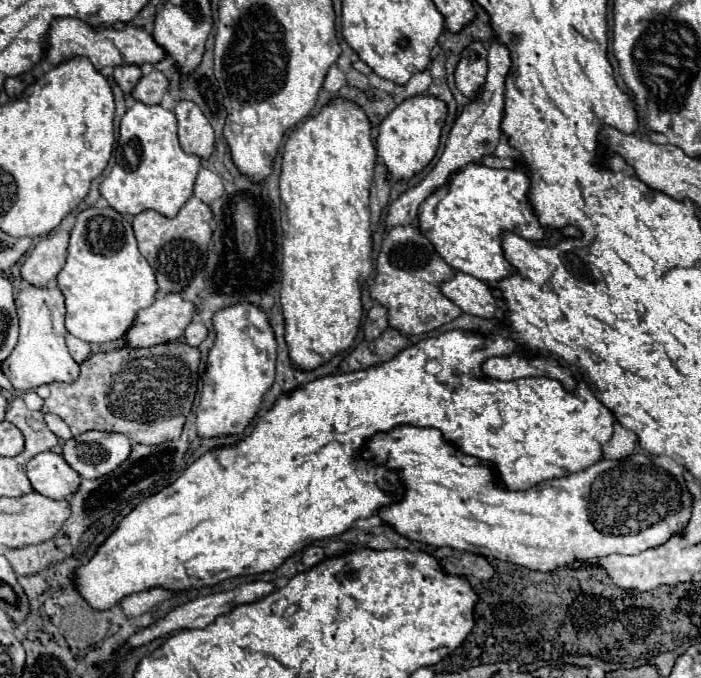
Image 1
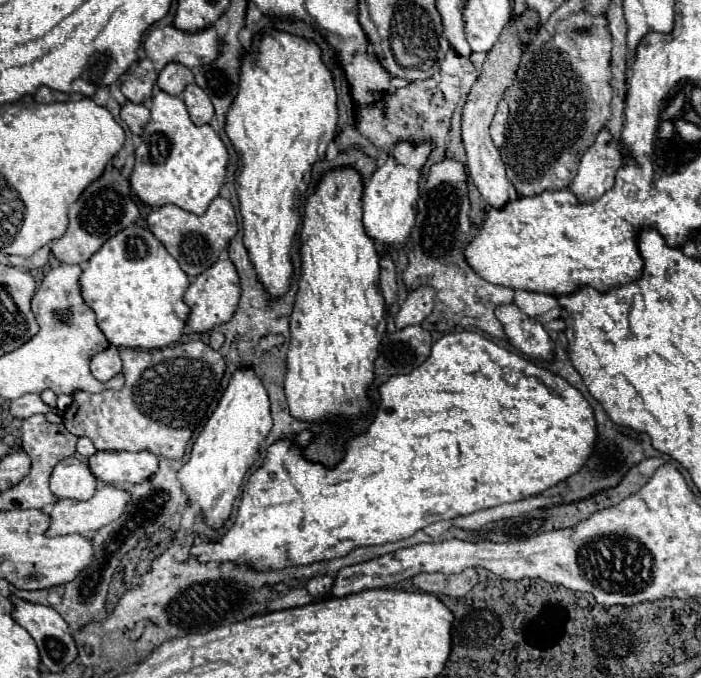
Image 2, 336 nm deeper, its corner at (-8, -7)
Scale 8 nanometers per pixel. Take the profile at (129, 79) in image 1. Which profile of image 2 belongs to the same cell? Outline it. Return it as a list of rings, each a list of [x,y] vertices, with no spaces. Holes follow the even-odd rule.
[[[127,101],[127,105],[121,109],[121,119],[127,123],[131,133],[141,135],[145,125],[149,123],[151,115],[149,115],[149,109],[145,105],[137,105],[137,103]]]

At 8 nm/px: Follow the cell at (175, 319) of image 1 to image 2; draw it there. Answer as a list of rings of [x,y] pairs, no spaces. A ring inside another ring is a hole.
[[[219,259],[207,271],[197,275],[185,293],[185,303],[191,307],[187,325],[197,333],[205,333],[215,325],[227,323],[237,311],[237,303],[239,303],[239,275],[231,259]]]

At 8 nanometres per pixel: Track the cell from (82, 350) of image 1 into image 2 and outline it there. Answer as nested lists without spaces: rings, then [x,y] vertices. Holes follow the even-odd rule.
[[[109,347],[101,353],[97,353],[91,359],[91,373],[99,379],[99,381],[109,381],[111,377],[115,377],[117,373],[121,373],[121,357],[119,357],[119,349],[117,347]]]

